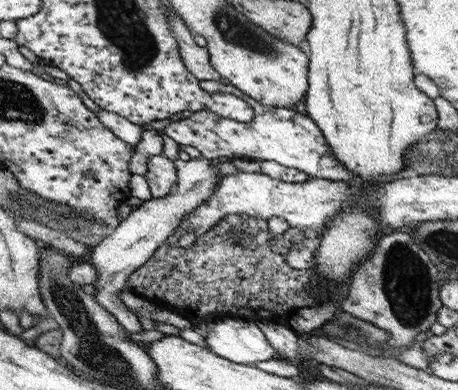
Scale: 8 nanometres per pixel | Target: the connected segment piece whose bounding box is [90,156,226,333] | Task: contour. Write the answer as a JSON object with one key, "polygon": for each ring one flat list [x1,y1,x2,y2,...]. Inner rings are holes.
{"polygon":[[200,156,183,161,179,157,174,160,177,170,177,183,172,192,162,198,150,198,144,201,139,207,134,208,125,219,118,223,106,237,98,240,91,246,90,265,98,273,96,279,96,294,94,300,102,308,106,308,128,332,142,332,142,324,138,321,136,313,132,312,128,306,124,305,120,299,120,292,127,290,126,280,128,276,138,273,142,267,147,266,152,258,154,251,160,245,164,245,167,238,172,235,172,231,178,227,188,213,192,213,198,205,206,201,220,177,226,174,215,173,215,167,211,164,212,160]]}

